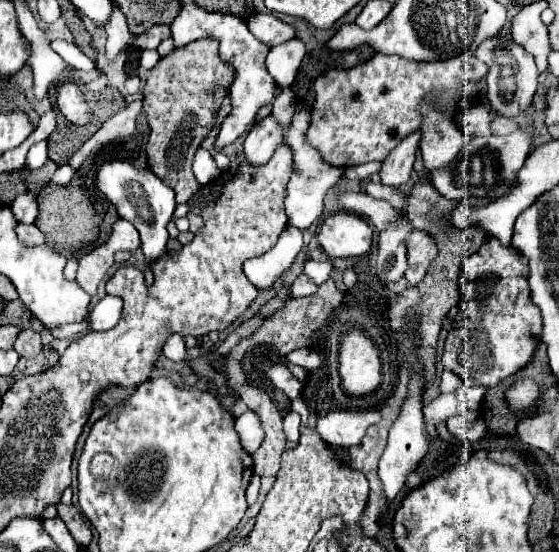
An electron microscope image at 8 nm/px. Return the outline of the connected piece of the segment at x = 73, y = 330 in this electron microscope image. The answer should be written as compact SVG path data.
M84 320L82 323L72 323L72 325L64 325L56 331L52 331L54 337L60 337L60 339L70 339L70 337L78 337L78 335L84 335L90 331L89 323Z

